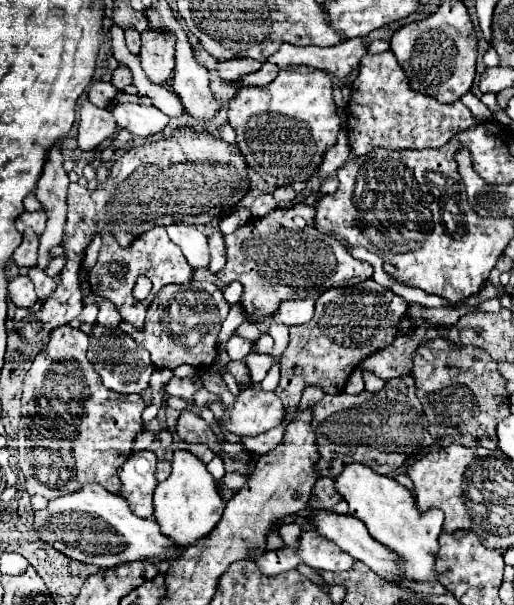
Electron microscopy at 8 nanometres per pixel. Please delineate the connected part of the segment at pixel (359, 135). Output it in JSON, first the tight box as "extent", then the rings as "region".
{"extent":[348,52,474,156],"region":[[[394,52],[366,54],[358,64],[358,76],[352,84],[348,140],[354,156],[368,154],[372,148],[386,150],[424,150],[444,146],[452,134],[474,126],[474,116],[462,102],[440,104],[410,88],[408,78],[394,58]]]}

